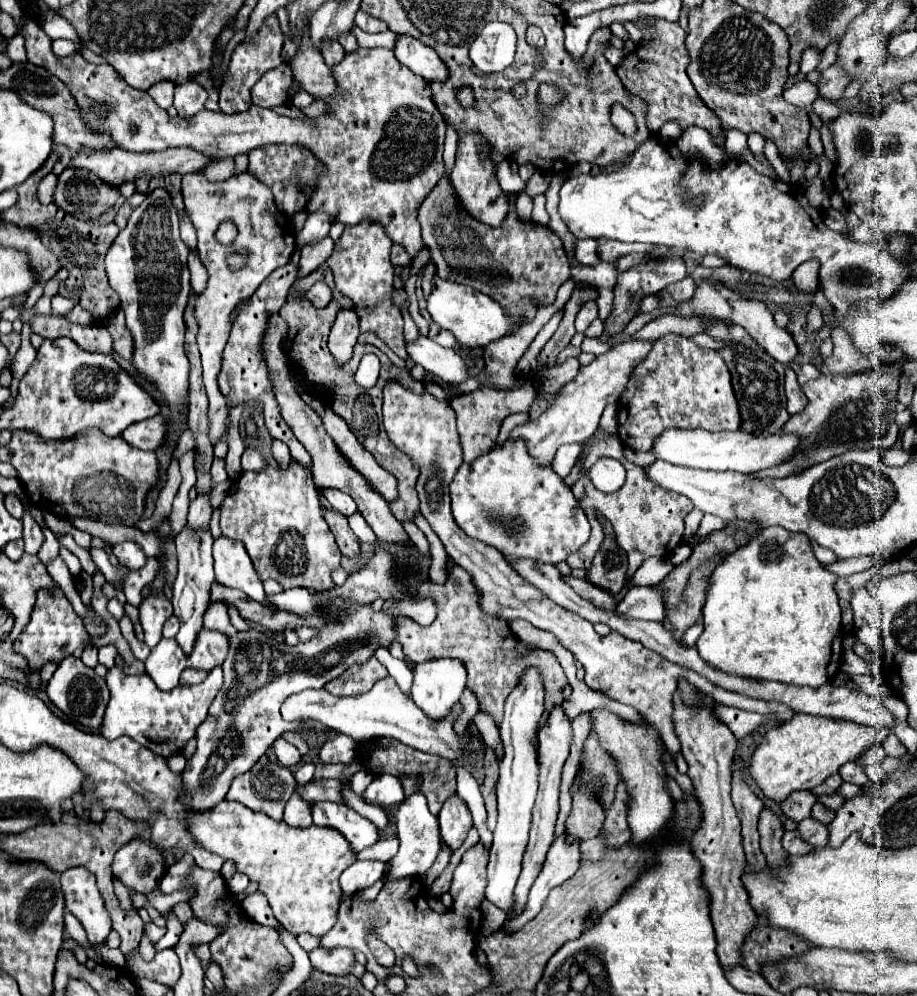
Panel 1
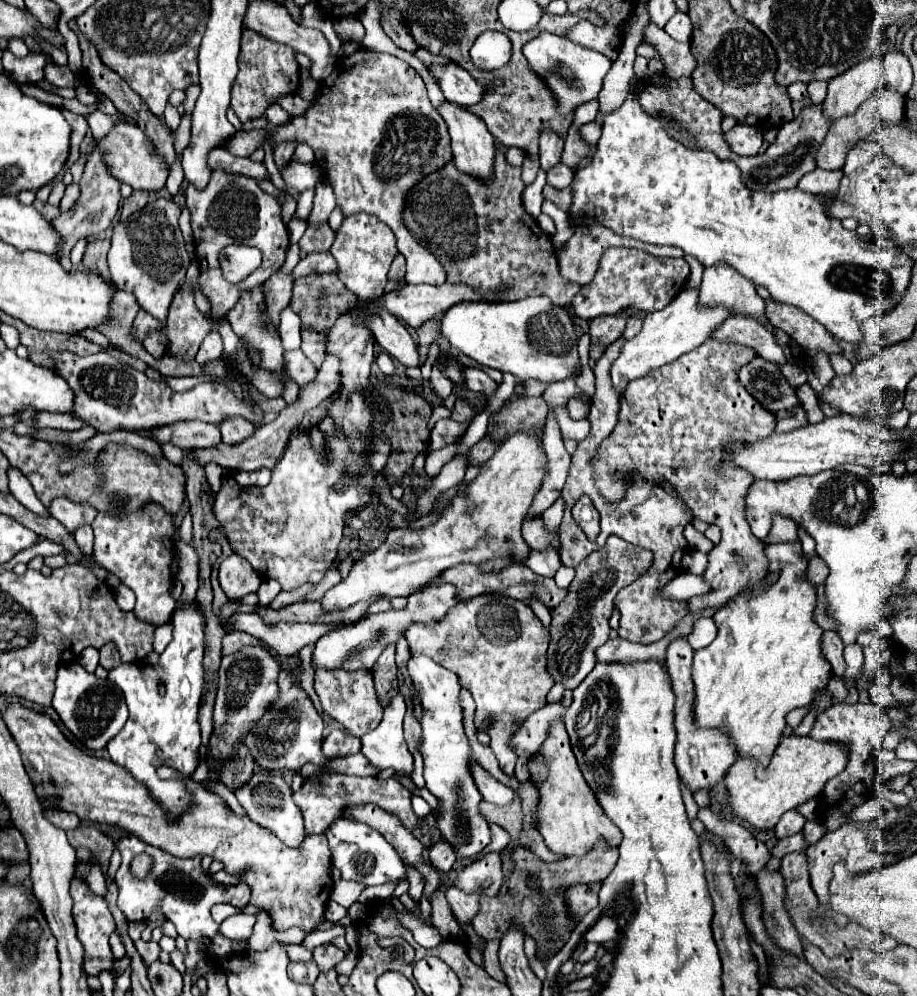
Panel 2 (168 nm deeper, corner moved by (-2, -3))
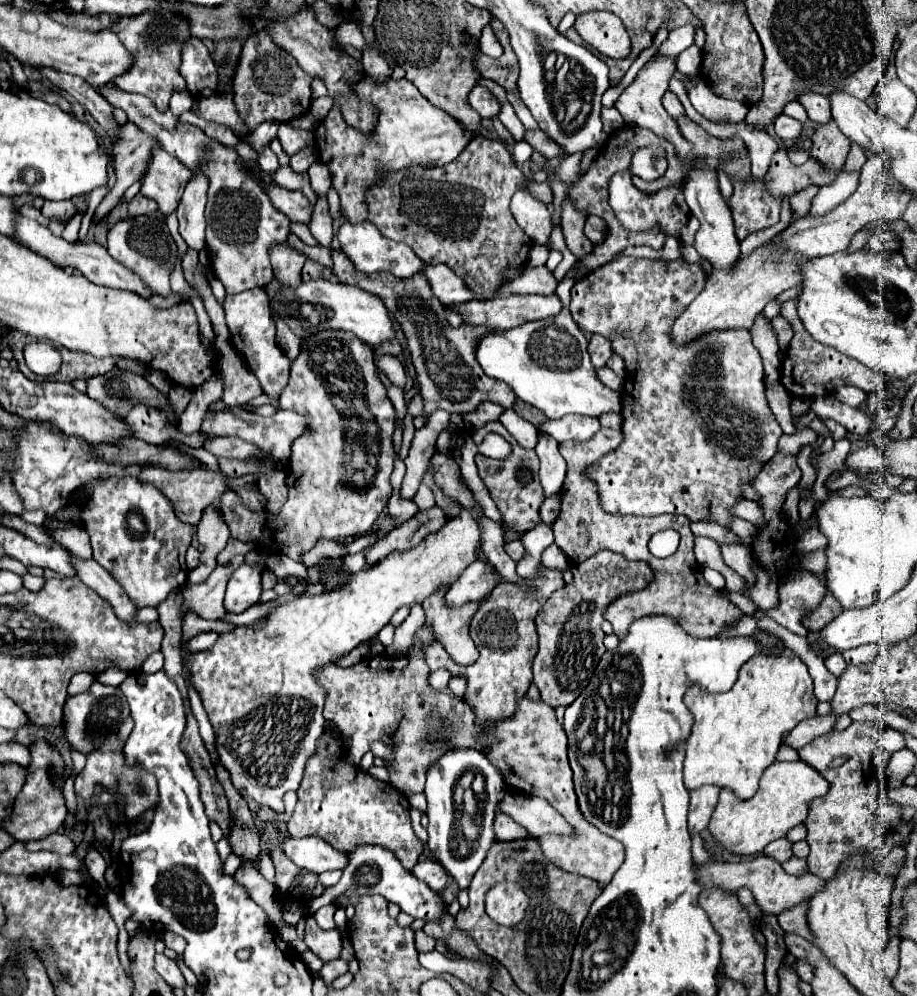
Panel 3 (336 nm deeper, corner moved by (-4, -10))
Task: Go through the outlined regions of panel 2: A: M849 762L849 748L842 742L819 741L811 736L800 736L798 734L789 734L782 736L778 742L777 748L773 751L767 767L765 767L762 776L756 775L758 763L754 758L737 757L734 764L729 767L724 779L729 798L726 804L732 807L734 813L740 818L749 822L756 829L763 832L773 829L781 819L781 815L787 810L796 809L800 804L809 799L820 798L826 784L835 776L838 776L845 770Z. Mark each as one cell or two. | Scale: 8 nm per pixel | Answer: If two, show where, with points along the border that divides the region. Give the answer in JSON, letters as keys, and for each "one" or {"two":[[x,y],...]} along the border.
{"A":"one"}

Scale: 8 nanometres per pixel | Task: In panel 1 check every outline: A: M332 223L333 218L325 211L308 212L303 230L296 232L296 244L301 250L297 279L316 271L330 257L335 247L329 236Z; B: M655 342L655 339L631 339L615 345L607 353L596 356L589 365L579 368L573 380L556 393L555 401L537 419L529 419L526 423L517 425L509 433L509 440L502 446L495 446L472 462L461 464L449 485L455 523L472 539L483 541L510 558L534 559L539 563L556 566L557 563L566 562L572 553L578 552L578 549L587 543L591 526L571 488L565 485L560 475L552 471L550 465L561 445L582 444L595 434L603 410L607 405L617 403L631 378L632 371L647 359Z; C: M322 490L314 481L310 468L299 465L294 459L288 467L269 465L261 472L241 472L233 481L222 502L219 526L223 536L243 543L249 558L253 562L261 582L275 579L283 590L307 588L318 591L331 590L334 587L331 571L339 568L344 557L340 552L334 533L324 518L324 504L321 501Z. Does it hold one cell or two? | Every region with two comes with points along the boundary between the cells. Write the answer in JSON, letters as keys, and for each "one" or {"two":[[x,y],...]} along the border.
{"A":{"two":[[328,236],[324,236],[314,242],[306,242],[299,247]]},"B":{"two":[[509,440],[515,441],[520,439],[524,443],[526,452],[538,466],[549,466]]},"C":"one"}

